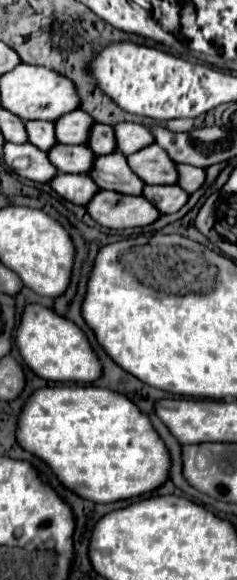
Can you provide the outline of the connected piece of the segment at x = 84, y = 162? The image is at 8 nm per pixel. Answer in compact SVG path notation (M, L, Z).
M56 144L48 150L48 158L52 158L52 164L60 172L70 172L70 174L82 174L92 168L92 160L96 158L94 152L88 146L66 146L66 144Z

